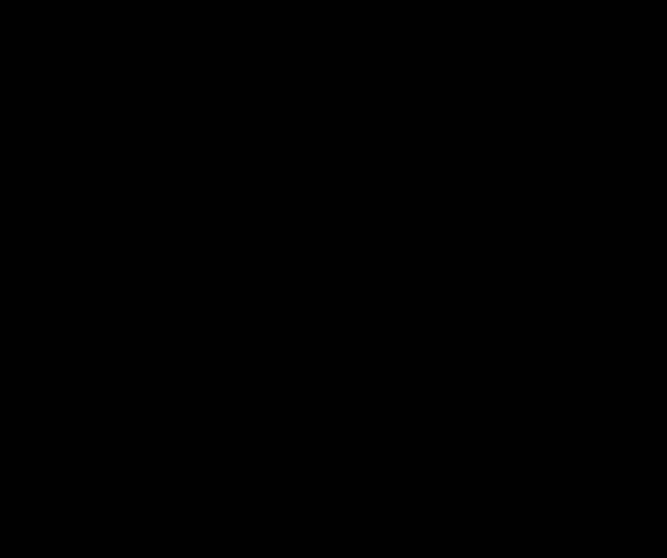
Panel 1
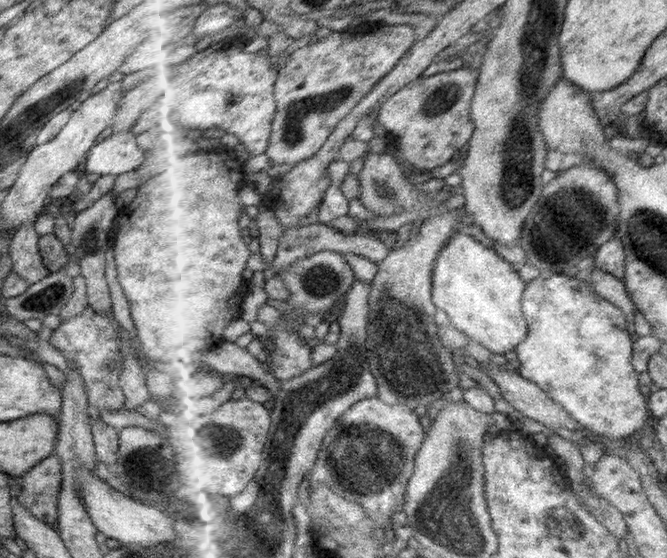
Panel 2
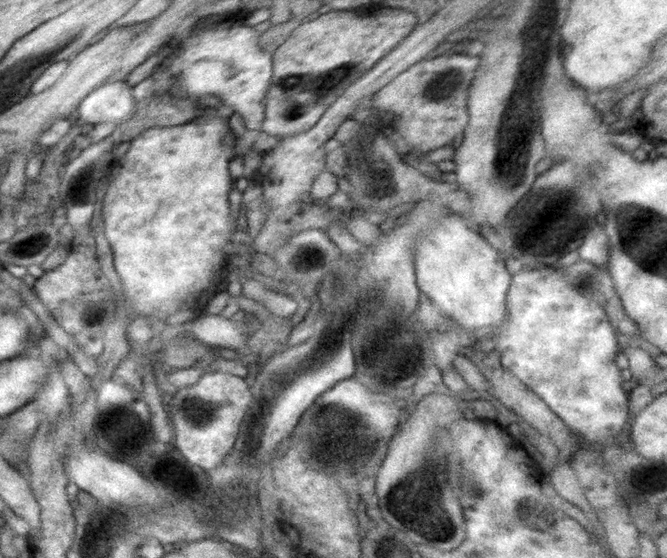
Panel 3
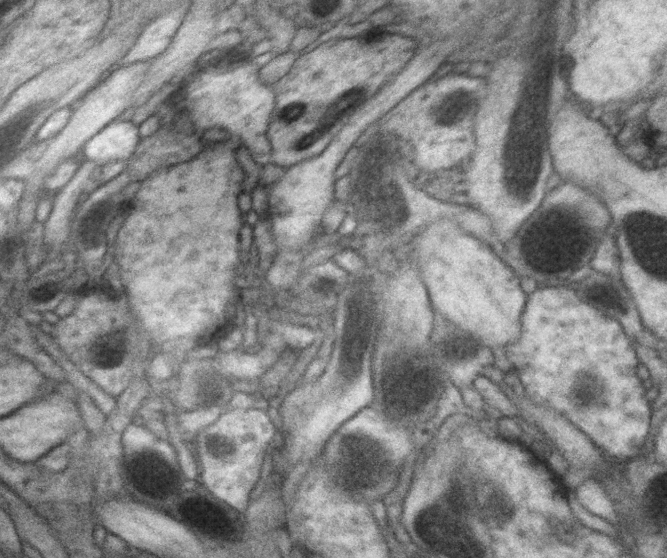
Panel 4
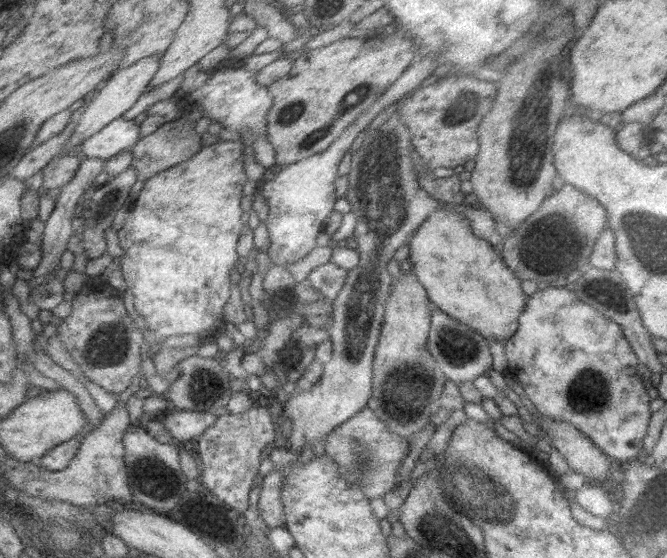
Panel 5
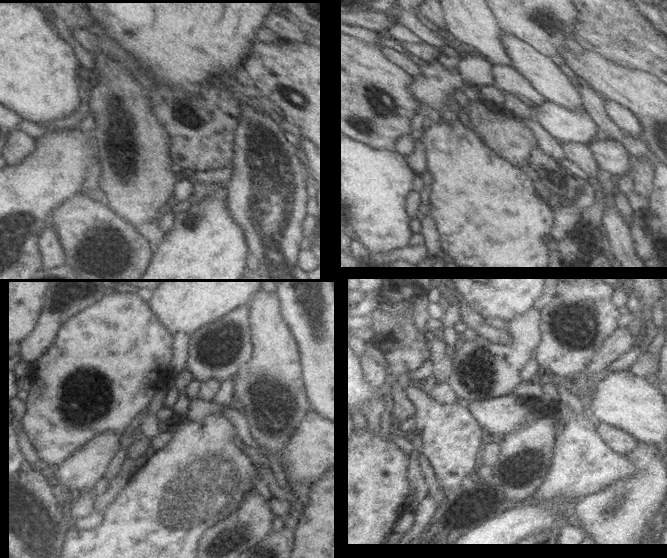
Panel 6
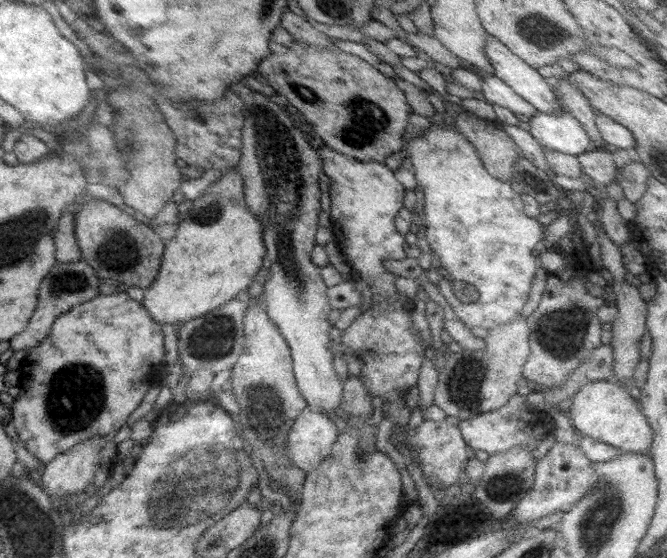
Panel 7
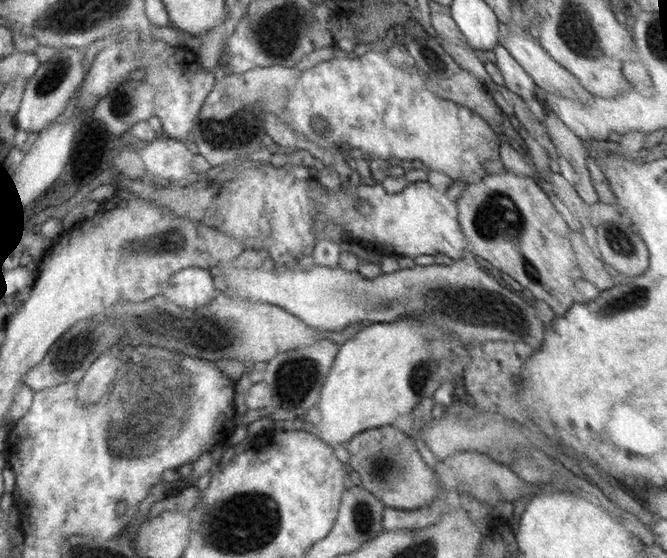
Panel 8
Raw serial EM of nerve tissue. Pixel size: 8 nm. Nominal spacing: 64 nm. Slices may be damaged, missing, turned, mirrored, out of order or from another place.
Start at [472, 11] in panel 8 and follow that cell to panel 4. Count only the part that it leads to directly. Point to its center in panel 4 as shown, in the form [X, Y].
[115, 143]

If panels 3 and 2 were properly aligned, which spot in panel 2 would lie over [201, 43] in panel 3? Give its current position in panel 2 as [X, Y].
[202, 73]

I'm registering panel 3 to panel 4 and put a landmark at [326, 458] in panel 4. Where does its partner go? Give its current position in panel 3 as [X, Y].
[302, 429]

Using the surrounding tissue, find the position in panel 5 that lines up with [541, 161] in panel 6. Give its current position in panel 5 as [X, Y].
[132, 174]

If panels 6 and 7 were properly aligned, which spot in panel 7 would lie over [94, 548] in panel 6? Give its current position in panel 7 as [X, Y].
[85, 545]

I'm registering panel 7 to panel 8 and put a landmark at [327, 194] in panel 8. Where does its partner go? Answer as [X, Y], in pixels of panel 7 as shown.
[397, 291]

